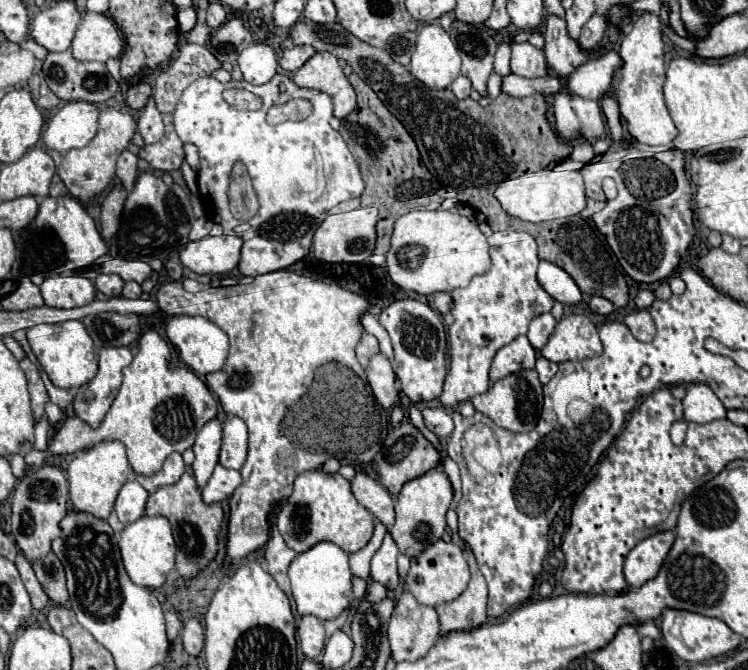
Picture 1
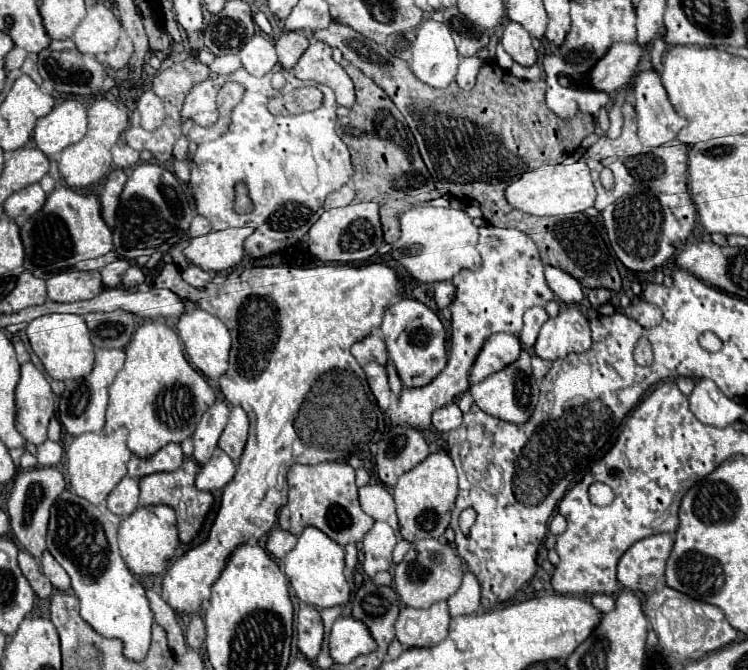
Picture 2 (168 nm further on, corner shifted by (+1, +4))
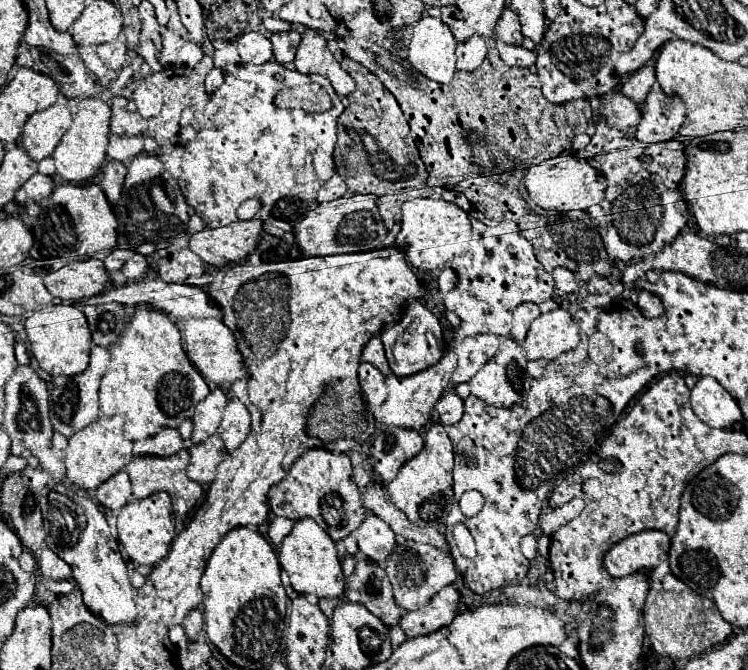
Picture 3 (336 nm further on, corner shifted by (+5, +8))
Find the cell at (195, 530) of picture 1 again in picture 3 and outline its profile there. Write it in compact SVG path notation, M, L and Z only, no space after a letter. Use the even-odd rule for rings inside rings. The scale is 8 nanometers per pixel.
M185 450L171 458L135 456L127 466L127 474L133 484L133 498L143 500L165 490L171 496L181 496L189 508L197 506L203 496L203 488L197 482L185 478L187 462L189 454Z

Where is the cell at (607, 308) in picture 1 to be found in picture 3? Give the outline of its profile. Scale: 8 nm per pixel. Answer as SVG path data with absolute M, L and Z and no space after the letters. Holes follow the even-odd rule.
M599 276L593 278L589 280L587 288L591 294L611 294L611 282L607 278L599 278Z

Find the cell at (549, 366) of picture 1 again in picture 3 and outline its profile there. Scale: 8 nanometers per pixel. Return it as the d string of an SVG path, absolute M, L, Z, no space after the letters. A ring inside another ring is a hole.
M531 360L531 362L527 362L527 372L529 372L529 376L539 378L539 376L545 374L547 366L549 366L547 360Z

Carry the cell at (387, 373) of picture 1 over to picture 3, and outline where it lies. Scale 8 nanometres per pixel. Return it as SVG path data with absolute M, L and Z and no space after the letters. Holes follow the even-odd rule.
M361 362L359 380L361 380L361 388L363 388L363 394L365 394L365 400L371 406L379 406L379 404L385 402L385 398L387 398L385 378L375 366L371 366L369 362Z

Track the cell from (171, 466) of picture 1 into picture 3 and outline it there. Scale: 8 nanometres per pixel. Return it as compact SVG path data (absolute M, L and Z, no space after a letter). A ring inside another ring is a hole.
M161 428L157 434L133 442L133 454L151 454L151 456L173 456L181 450L181 436L173 428Z

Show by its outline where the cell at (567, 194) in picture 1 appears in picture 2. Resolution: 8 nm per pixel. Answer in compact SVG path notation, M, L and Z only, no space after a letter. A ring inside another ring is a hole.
M579 160L569 166L555 164L555 166L541 166L537 170L525 172L521 174L519 180L511 182L505 188L505 196L513 208L533 216L557 216L557 214L565 216L573 212L583 212L589 206L593 206L595 188L593 188L593 180L589 176L587 164Z

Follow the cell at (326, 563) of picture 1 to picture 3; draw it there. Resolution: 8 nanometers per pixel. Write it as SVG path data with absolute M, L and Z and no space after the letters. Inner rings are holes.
M301 518L295 522L293 530L277 546L277 560L289 574L291 588L299 594L315 598L339 598L345 592L347 580L335 550L335 542L313 518Z

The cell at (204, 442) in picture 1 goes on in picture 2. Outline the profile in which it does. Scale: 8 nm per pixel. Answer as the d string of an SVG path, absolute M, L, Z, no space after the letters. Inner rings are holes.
M217 400L201 418L195 434L193 434L193 442L195 442L195 452L193 458L197 460L197 464L209 462L211 454L217 448L219 436L223 432L223 426L227 424L229 418L229 406L223 400Z

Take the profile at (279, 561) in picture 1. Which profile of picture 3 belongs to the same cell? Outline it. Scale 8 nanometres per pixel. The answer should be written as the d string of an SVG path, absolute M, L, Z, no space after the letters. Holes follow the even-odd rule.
M273 518L273 522L269 524L269 538L273 544L279 544L289 532L291 532L293 522L289 518Z

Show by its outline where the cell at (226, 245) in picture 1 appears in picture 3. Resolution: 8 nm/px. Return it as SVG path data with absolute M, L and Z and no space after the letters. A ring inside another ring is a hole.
M257 218L237 220L231 224L207 224L189 240L189 248L209 266L225 266L247 256L261 232Z

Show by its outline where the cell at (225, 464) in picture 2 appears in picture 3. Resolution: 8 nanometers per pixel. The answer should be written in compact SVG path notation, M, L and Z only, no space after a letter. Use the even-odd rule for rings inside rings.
M209 436L205 442L193 446L191 464L187 466L185 476L201 486L207 486L215 480L215 470L225 458L225 448L217 436Z

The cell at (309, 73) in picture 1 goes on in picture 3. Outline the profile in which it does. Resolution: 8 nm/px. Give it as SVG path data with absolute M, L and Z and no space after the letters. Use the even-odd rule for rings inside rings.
M303 30L303 38L293 60L293 68L303 74L325 76L333 84L335 92L341 96L349 96L355 90L355 80L335 62L325 38L317 30Z

